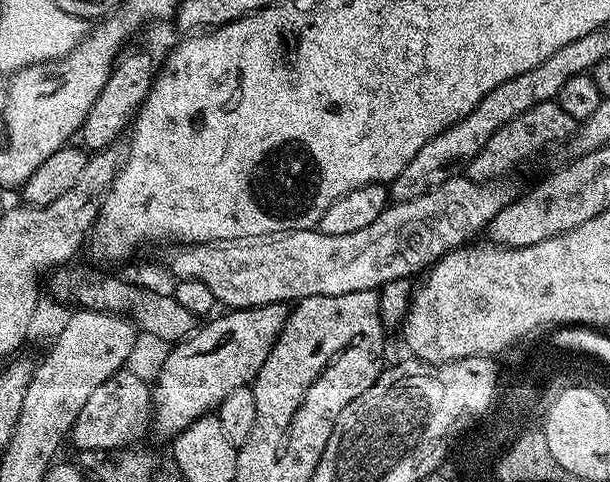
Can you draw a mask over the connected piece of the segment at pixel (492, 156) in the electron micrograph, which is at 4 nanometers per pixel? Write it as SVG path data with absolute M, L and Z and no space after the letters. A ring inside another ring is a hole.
M559 101L543 102L534 104L522 116L510 120L490 140L486 140L486 148L470 160L466 174L467 177L473 178L476 182L494 182L503 179L503 174L511 172L515 166L523 164L527 158L532 158L535 154L543 152L547 146L552 146L555 142L567 143L575 135L578 129L577 119L572 118L564 109L560 107Z

